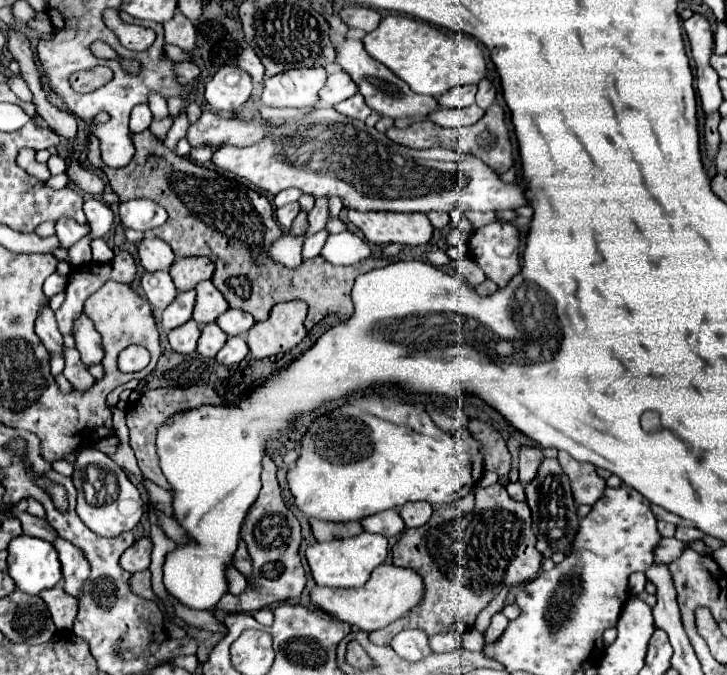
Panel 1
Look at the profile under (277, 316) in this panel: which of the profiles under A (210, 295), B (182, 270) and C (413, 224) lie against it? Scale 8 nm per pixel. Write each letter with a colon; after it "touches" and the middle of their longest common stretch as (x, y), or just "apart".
A: apart
B: apart
C: apart

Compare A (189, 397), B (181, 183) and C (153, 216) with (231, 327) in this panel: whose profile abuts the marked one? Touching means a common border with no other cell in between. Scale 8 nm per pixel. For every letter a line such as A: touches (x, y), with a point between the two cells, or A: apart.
A: apart
B: touches (245, 312)
C: apart

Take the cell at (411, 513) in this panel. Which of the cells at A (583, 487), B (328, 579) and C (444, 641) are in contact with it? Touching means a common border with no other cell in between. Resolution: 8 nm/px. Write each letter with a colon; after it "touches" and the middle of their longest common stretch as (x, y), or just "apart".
A: apart
B: apart
C: apart

